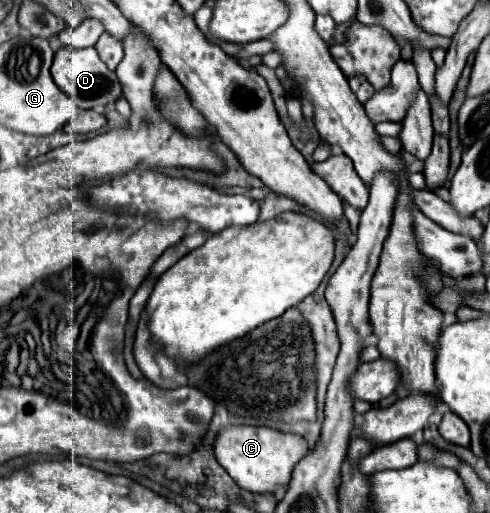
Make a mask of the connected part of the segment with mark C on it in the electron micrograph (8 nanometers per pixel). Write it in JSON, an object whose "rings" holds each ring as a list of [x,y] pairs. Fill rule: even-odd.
{"rings":[[[231,426],[223,428],[215,440],[217,462],[233,480],[253,494],[279,494],[287,488],[295,464],[307,456],[309,446],[299,434],[285,434],[265,426]]]}

